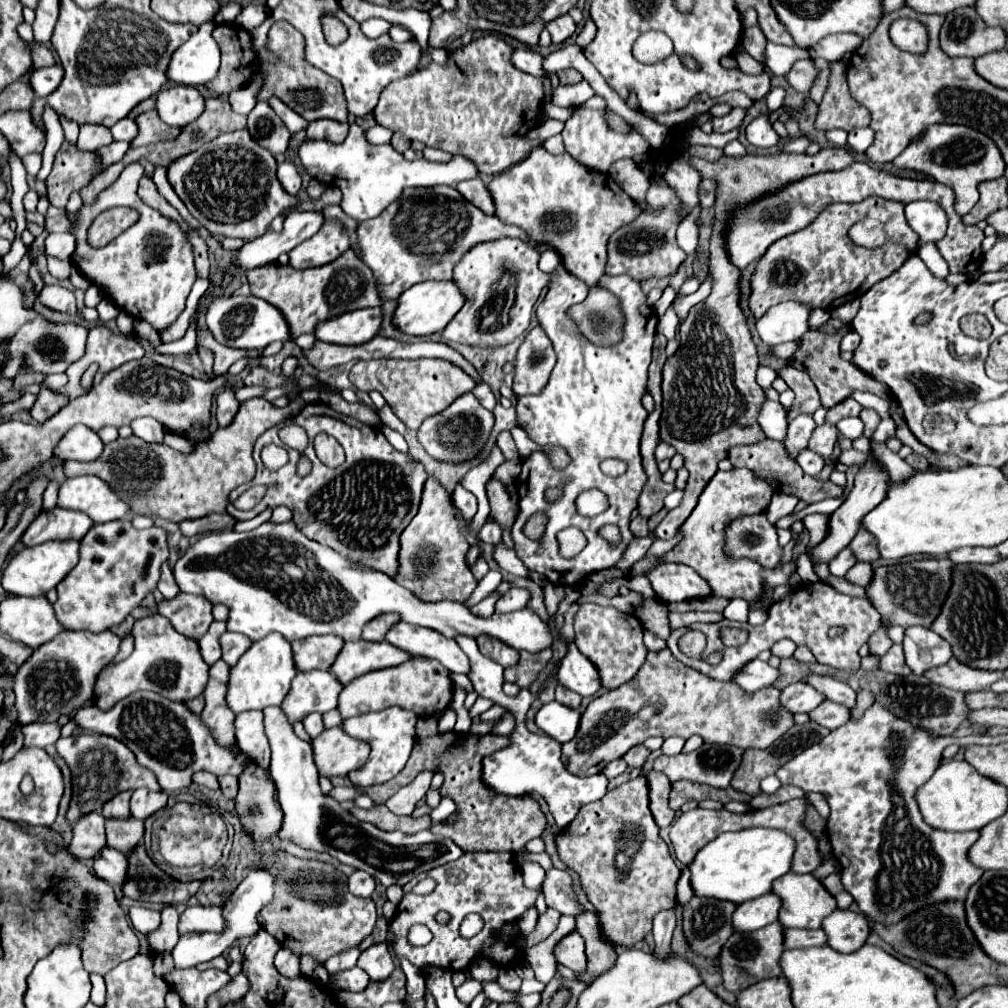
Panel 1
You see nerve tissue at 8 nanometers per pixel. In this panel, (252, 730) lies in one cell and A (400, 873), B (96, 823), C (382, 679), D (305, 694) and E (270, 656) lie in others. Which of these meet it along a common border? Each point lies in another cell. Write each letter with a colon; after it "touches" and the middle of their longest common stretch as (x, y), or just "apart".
A: touches (267, 738)
B: apart
C: apart
D: apart
E: touches (248, 710)

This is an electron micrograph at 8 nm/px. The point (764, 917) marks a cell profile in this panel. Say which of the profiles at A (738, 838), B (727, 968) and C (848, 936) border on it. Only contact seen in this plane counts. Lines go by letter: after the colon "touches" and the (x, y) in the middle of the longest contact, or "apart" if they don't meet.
A: touches (752, 899)
B: touches (755, 929)
C: apart

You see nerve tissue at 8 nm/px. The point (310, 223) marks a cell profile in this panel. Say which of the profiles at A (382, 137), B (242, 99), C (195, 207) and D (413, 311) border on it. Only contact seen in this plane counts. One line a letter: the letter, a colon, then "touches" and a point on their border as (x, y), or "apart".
A: apart
B: apart
C: touches (260, 235)
D: apart

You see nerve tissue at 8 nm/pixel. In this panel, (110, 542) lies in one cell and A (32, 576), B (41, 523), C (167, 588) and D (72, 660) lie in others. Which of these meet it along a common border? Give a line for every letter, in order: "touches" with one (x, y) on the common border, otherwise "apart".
A: touches (72, 568)
B: touches (86, 532)
C: touches (160, 572)
D: touches (87, 631)

